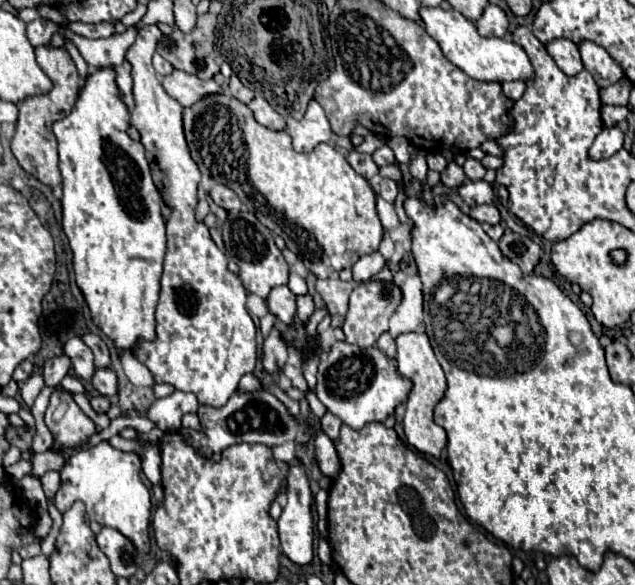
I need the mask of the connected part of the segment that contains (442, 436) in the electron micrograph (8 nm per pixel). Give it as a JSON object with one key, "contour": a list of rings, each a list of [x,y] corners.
{"contour":[[[416,332],[400,334],[396,338],[396,346],[398,346],[398,354],[396,354],[398,372],[414,382],[408,402],[406,402],[406,414],[404,414],[404,424],[402,424],[406,440],[418,452],[428,454],[432,458],[440,458],[442,450],[448,446],[448,438],[446,438],[446,432],[434,422],[434,406],[444,398],[444,392],[448,388],[444,370],[438,364],[436,354],[434,354],[426,334],[416,334]]]}

